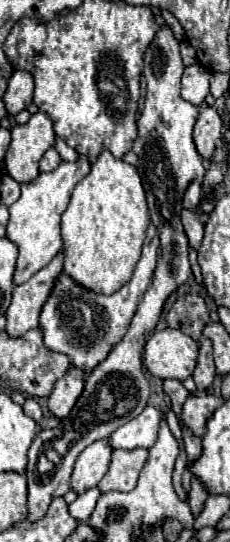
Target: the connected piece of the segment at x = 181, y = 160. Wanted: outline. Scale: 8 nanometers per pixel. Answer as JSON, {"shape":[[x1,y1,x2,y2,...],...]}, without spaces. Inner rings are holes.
{"shape":[[168,26,160,28,156,40,148,46,144,56,144,76,146,76,146,104,138,118,138,136,132,144,132,152,138,156,136,170,142,178,150,218,160,232,160,258,154,270,152,286,146,290,138,310,124,334,124,338,112,348,112,352,102,360,86,378,82,396,78,398,72,412,60,420,52,430,42,430,30,450,28,450,28,520,38,520,48,510,48,504,56,496,64,496,70,488,70,476,74,462,80,452,94,440,110,436,118,426,136,418,148,402,150,386,142,368,142,348,144,340,156,328,162,306,166,298,186,282,192,274,188,262,188,238,180,222,182,196,188,184,204,176,204,162,200,160,196,146,192,142,192,128,198,120,198,106,186,102,180,96,180,78,184,64,178,52,178,42,174,40]]}

